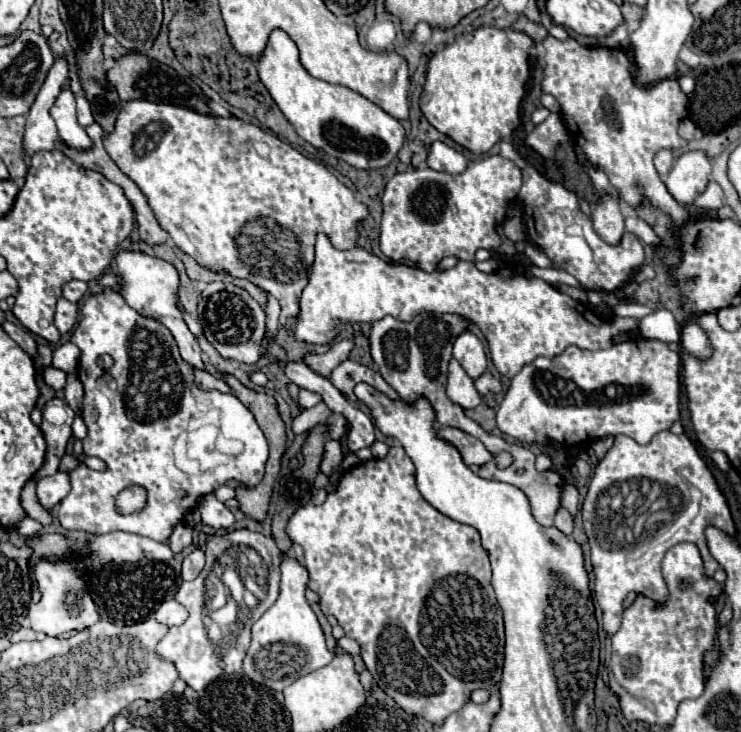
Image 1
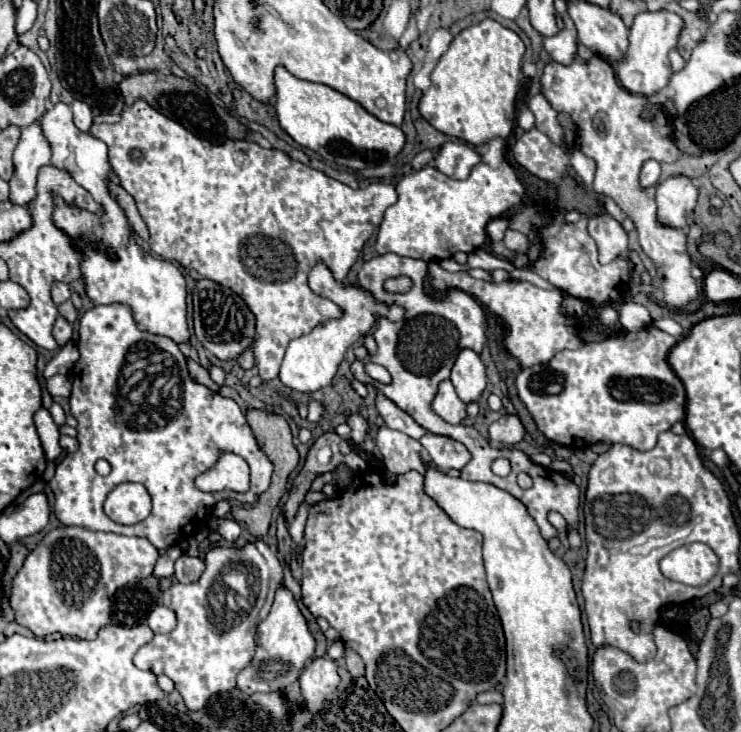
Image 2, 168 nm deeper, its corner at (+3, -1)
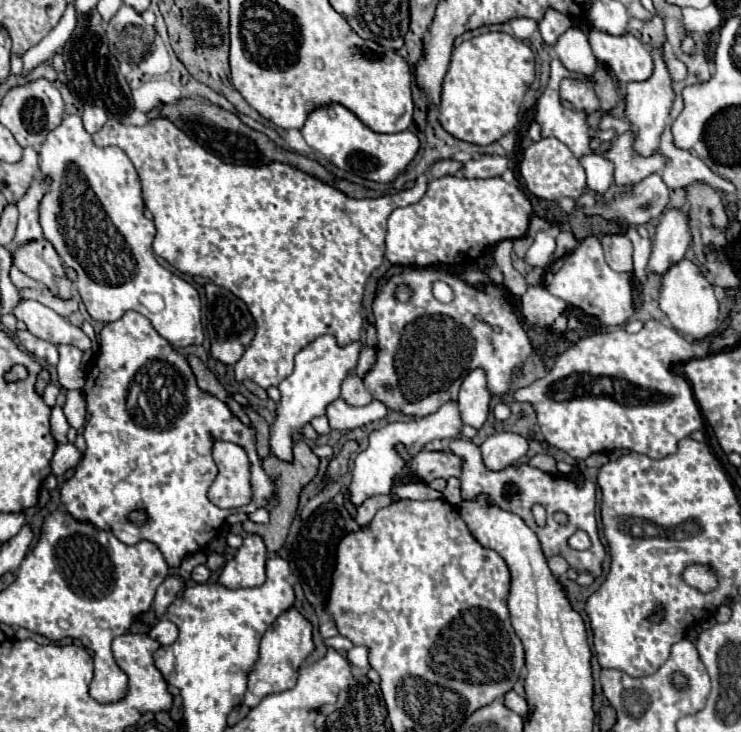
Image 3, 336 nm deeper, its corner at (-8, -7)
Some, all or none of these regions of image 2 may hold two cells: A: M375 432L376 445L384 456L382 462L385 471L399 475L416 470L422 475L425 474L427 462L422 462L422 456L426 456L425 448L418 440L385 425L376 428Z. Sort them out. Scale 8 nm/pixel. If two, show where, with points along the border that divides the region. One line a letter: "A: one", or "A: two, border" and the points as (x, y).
A: one

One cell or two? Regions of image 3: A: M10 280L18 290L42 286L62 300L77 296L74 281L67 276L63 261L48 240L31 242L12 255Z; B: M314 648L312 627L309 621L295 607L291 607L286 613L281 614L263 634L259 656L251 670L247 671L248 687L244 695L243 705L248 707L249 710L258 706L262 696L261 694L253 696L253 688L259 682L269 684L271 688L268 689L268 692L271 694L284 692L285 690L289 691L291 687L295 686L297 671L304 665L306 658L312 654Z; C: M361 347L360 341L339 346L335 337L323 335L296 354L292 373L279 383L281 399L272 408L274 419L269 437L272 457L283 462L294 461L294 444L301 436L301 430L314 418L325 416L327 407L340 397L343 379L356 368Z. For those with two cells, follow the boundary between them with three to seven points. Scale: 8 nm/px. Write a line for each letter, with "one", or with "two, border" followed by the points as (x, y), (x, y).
A: two, border (13, 265), (16, 265), (28, 277), (32, 277), (43, 285)
B: one
C: one

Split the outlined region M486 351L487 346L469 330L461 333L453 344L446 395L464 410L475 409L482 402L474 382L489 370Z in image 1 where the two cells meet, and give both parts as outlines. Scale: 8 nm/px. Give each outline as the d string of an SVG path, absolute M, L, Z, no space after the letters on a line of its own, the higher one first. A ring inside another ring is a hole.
M471 331L457 337L452 347L452 358L461 364L463 370L475 382L483 373L488 372L487 346Z
M455 358L450 360L448 366L446 395L451 403L459 405L464 410L475 409L482 402L482 397L475 389L474 381Z

